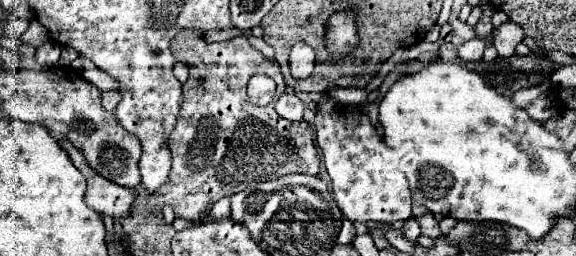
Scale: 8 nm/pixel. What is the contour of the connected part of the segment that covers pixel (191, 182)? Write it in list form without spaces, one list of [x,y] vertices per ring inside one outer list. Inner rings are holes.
[[[187,29],[185,33],[175,35],[171,41],[171,53],[179,63],[189,67],[189,79],[183,85],[183,103],[177,115],[177,125],[167,141],[173,155],[173,167],[167,183],[147,197],[147,207],[151,211],[171,205],[175,217],[203,221],[215,201],[243,191],[251,181],[277,179],[285,173],[319,173],[321,161],[313,143],[311,125],[279,117],[273,103],[267,107],[249,103],[247,81],[253,75],[263,73],[275,79],[275,97],[285,91],[285,83],[279,65],[251,47],[243,35],[225,43],[207,43],[205,35]],[[213,59],[219,59],[219,65],[215,65]]]

